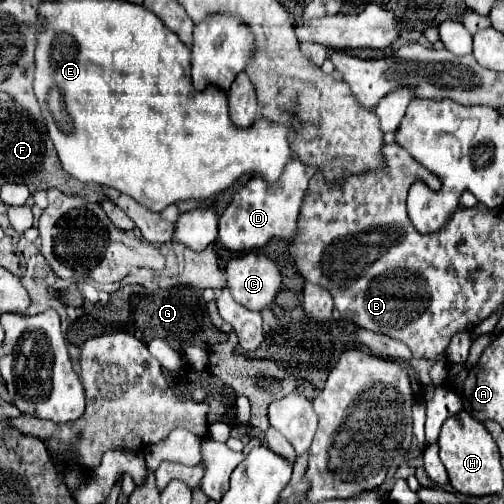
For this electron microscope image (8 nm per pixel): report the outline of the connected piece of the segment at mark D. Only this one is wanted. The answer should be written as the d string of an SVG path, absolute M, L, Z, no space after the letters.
M298 159L286 165L280 181L274 187L268 187L264 179L250 179L226 207L218 223L218 241L230 251L250 251L264 247L272 237L290 239L296 233L296 219L302 203L302 195L308 187L310 177L314 175L312 167L304 167Z

